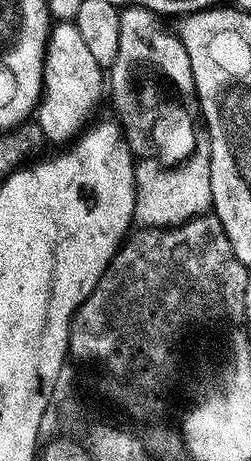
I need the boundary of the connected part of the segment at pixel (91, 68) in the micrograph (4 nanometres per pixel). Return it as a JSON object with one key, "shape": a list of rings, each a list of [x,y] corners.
{"shape":[[[59,20],[47,37],[47,55],[43,58],[43,94],[37,105],[38,131],[43,131],[51,140],[70,141],[91,104],[102,96],[104,99],[105,69],[93,58],[89,46],[85,46],[77,26],[70,20]]]}

